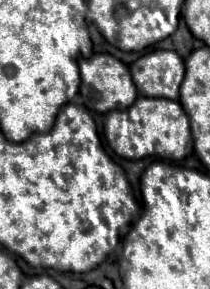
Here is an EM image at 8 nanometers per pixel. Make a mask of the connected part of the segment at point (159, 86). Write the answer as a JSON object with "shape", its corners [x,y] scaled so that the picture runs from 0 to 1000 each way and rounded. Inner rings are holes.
{"shape":[[[719,176],[614,225],[671,329],[852,343],[852,294],[881,260],[871,204],[833,176]]]}

